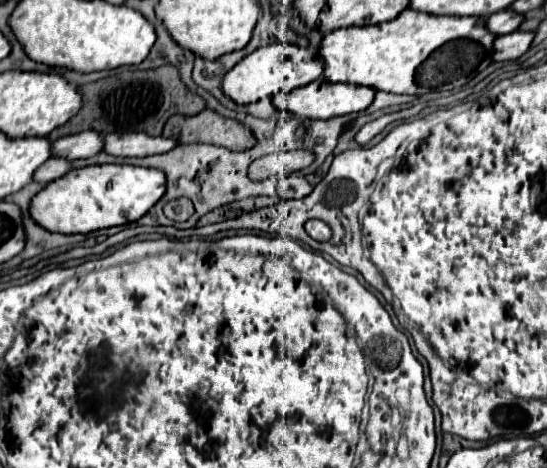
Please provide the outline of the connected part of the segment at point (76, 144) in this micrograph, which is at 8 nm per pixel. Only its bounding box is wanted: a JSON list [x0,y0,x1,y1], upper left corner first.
[51,131,101,159]

